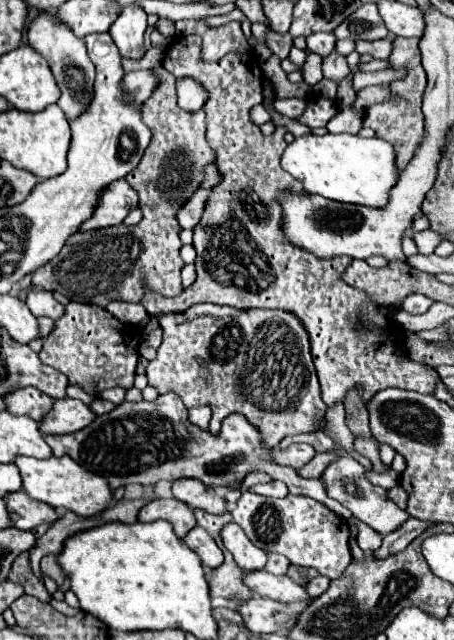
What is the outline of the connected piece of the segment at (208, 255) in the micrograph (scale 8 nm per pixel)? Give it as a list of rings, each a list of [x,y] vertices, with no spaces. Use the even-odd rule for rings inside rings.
[[[179,36],[167,50],[167,58],[163,60],[163,68],[169,70],[175,78],[181,76],[193,76],[199,80],[205,90],[209,92],[209,100],[203,106],[207,114],[207,142],[217,152],[217,166],[225,180],[213,188],[211,200],[203,212],[201,224],[193,230],[193,246],[197,250],[197,280],[193,286],[185,288],[183,294],[177,298],[163,298],[161,294],[155,294],[153,290],[145,292],[141,298],[141,304],[145,306],[149,316],[159,318],[161,314],[181,314],[193,304],[199,302],[211,302],[221,306],[231,306],[239,310],[249,308],[277,308],[295,314],[301,324],[305,326],[309,340],[311,340],[311,356],[317,368],[317,376],[321,382],[321,398],[331,408],[335,404],[345,404],[345,396],[351,388],[361,386],[361,402],[367,406],[367,402],[383,388],[403,388],[403,390],[415,390],[419,394],[435,394],[437,384],[437,370],[415,362],[403,356],[397,356],[397,340],[405,340],[405,334],[399,330],[395,322],[397,308],[387,304],[373,302],[363,290],[351,288],[345,282],[341,282],[341,274],[351,264],[353,258],[319,258],[295,244],[291,244],[283,236],[283,210],[279,204],[281,192],[293,192],[293,194],[305,194],[303,184],[295,180],[291,174],[287,174],[279,160],[287,147],[284,135],[287,130],[282,126],[276,126],[271,136],[263,136],[259,126],[255,126],[249,118],[249,108],[253,104],[263,102],[263,70],[257,62],[253,52],[229,52],[219,62],[205,62],[201,58],[201,38],[199,36]],[[357,330],[363,334],[359,336]]]

